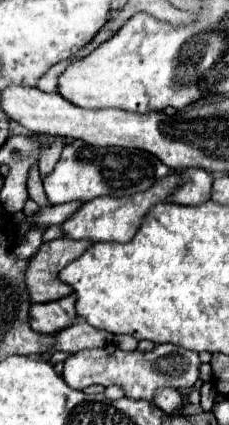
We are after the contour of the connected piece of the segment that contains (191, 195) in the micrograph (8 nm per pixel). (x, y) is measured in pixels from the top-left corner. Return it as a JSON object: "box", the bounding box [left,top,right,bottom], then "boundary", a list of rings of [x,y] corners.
{"box":[171,170,213,206],"boundary":[[[183,170],[181,174],[183,174],[185,184],[177,190],[177,194],[173,194],[171,202],[193,206],[193,204],[203,204],[211,198],[213,174],[205,170]]]}

